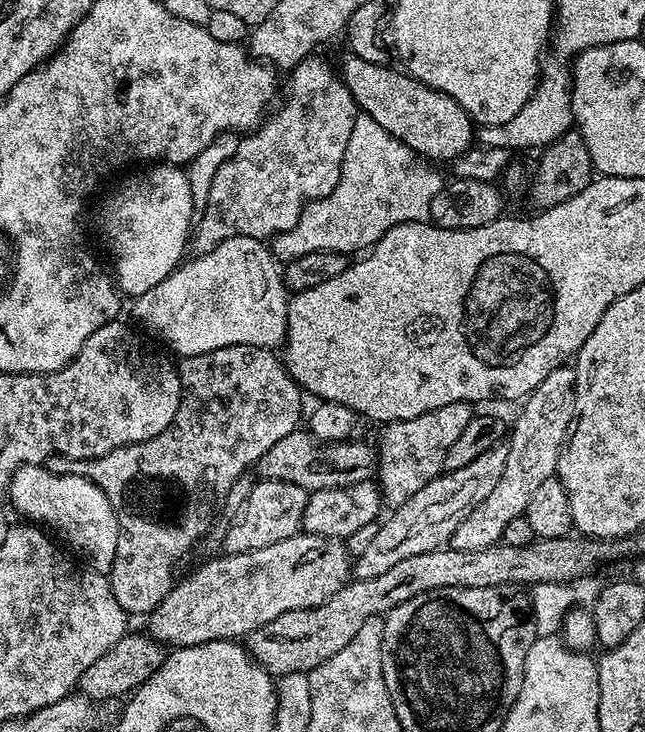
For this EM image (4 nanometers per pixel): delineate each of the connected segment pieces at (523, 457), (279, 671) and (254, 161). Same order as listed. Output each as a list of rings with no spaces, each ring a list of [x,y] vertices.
[[[561,366],[554,369],[526,397],[522,404],[524,409],[512,428],[512,440],[510,439],[508,444],[508,461],[506,471],[502,474],[502,482],[498,482],[498,486],[494,486],[486,502],[482,502],[482,506],[478,506],[478,510],[474,510],[470,518],[466,518],[462,526],[458,526],[450,541],[451,547],[465,552],[482,550],[492,544],[501,543],[510,522],[527,513],[538,486],[557,475],[576,414],[575,382],[575,371],[571,367]]]
[[[378,574],[378,578],[365,580],[353,579],[317,608],[290,610],[286,614],[278,614],[274,622],[266,622],[266,626],[254,630],[246,638],[247,650],[252,659],[262,665],[267,672],[272,673],[273,677],[279,678],[295,672],[313,672],[315,668],[322,666],[322,662],[334,658],[334,654],[338,654],[338,650],[342,650],[342,646],[346,646],[346,642],[350,642],[350,638],[358,634],[358,630],[362,630],[362,622],[366,622],[371,616],[383,617],[394,606],[415,597],[415,594],[396,592],[398,596],[394,598],[394,592],[396,592],[396,583],[388,580],[387,574]]]
[[[309,58],[291,69],[288,97],[281,108],[273,107],[255,130],[240,140],[234,158],[226,162],[214,176],[208,204],[190,236],[190,248],[201,256],[231,236],[249,236],[255,240],[271,241],[288,232],[299,221],[304,205],[333,195],[341,187],[340,163],[348,156],[350,134],[358,123],[358,109],[350,90],[340,79],[340,73],[324,60]]]

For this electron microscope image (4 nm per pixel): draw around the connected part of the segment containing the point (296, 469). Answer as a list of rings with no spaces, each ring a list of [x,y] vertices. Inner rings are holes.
[[[297,430],[286,434],[266,454],[262,454],[258,465],[259,475],[265,480],[281,480],[303,488],[311,494],[327,488],[348,488],[352,484],[360,484],[373,475],[377,453],[360,438],[328,442],[323,448],[321,441],[307,430]]]

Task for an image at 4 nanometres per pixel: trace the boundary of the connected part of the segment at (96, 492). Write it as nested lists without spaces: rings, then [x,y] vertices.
[[[22,464],[12,476],[6,495],[12,499],[13,506],[24,515],[21,517],[25,521],[35,522],[51,530],[69,549],[77,548],[80,552],[88,552],[87,563],[93,572],[111,573],[122,533],[110,498],[94,481],[86,476],[72,476],[69,472],[55,471],[44,464]]]

